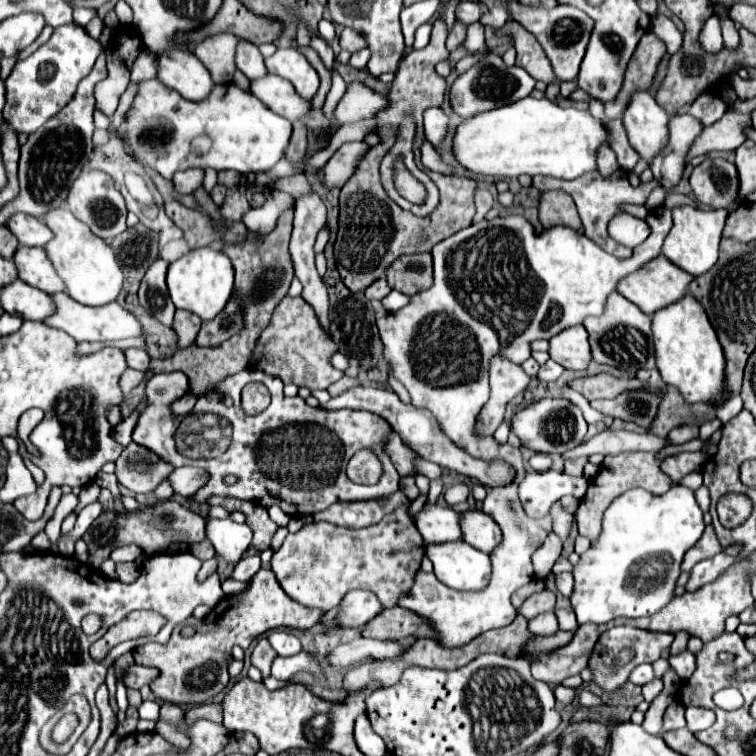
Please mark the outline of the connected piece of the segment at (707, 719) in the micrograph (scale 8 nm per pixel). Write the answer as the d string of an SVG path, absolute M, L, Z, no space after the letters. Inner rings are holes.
M689 706L685 710L685 718L687 718L687 728L697 734L701 730L707 730L713 722L715 722L715 712L713 710L707 710L707 708L695 708L695 706Z

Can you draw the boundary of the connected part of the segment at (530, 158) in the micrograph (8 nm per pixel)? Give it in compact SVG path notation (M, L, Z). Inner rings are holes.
M523 98L515 104L483 112L463 120L455 128L453 156L457 164L477 176L517 178L521 174L545 174L575 180L597 168L597 148L607 142L607 130L589 112L561 108L547 98Z

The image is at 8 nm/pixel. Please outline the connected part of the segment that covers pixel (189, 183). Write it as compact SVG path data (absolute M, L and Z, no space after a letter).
M189 168L189 170L177 172L173 176L173 188L181 196L193 194L203 184L203 176L205 176L205 172L201 168Z

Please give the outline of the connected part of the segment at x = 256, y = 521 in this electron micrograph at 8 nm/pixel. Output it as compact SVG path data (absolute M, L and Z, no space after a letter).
M211 496L207 500L209 504L221 504L229 510L241 510L247 516L247 524L253 530L253 546L257 550L267 550L271 546L271 538L277 532L277 524L269 518L267 510L255 502L247 500L235 500L235 498L225 498L225 496Z

